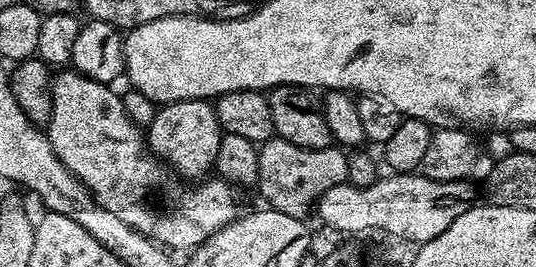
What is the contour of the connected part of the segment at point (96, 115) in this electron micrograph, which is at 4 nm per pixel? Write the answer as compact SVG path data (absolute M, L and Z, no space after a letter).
M59 71L54 74L51 83L53 115L50 123L45 126L45 135L51 140L57 159L61 159L61 163L69 167L71 174L95 196L95 202L105 211L117 215L121 223L150 237L168 250L194 251L236 219L236 186L222 179L203 179L198 183L184 183L180 180L170 165L149 152L144 130L127 118L122 96L118 92L115 94L113 90L111 85L103 85L100 81L74 71Z

